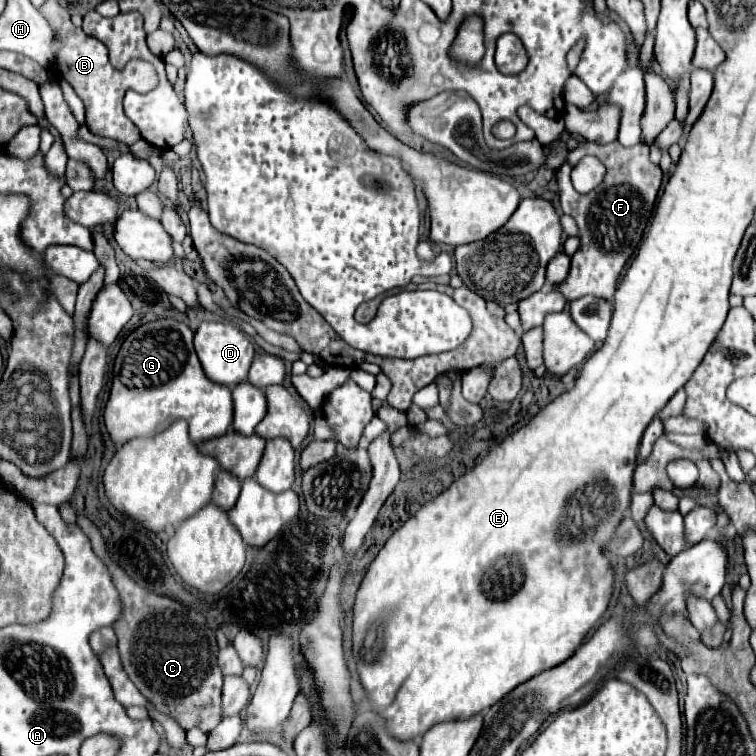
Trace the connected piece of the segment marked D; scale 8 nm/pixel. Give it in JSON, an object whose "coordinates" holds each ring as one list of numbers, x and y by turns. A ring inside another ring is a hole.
{"coordinates":[[202,322,194,334,194,348,200,358,202,370,210,380,226,384,228,388,234,388,236,384,244,382,248,378,248,370,250,370,250,364,254,358,254,344,234,324,230,324,230,322]]}

